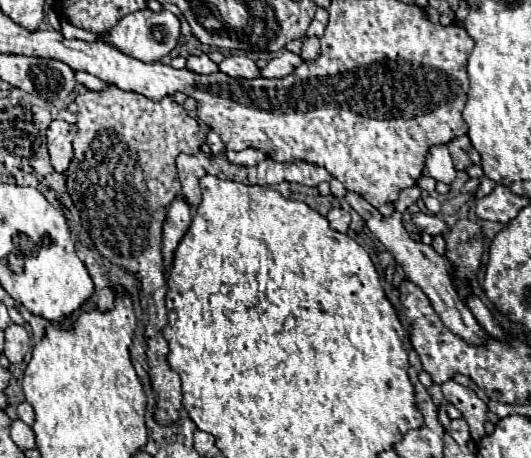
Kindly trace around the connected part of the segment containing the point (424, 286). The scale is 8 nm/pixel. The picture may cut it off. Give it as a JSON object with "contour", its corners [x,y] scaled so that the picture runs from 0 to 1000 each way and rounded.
{"contour":[[[785,402],[757,415],[742,443],[744,463],[740,472],[733,472],[733,476],[721,476],[710,454],[702,454],[691,437],[684,437],[684,432],[680,432],[676,424],[669,424],[669,419],[653,419],[650,437],[653,437],[657,450],[691,485],[691,498],[702,507],[702,515],[714,520],[714,524],[729,537],[729,546],[744,559],[744,568],[759,581],[763,603],[766,603],[774,616],[782,616],[782,620],[804,642],[804,651],[812,655],[815,677],[831,690],[834,707],[838,707],[853,729],[868,734],[876,747],[883,747],[883,751],[906,751],[910,738],[913,738],[913,721],[898,707],[898,699],[891,694],[891,686],[883,681],[883,672],[876,668],[876,659],[864,651],[864,642],[861,642],[861,633],[857,633],[857,624],[853,624],[853,616],[849,616],[846,590],[842,590],[842,585],[846,585],[846,572],[842,572],[834,559],[827,559],[812,537],[800,537],[797,528],[778,528],[778,524],[770,520],[766,502],[759,498],[759,465],[770,450],[780,445],[791,428],[793,413]]]}

